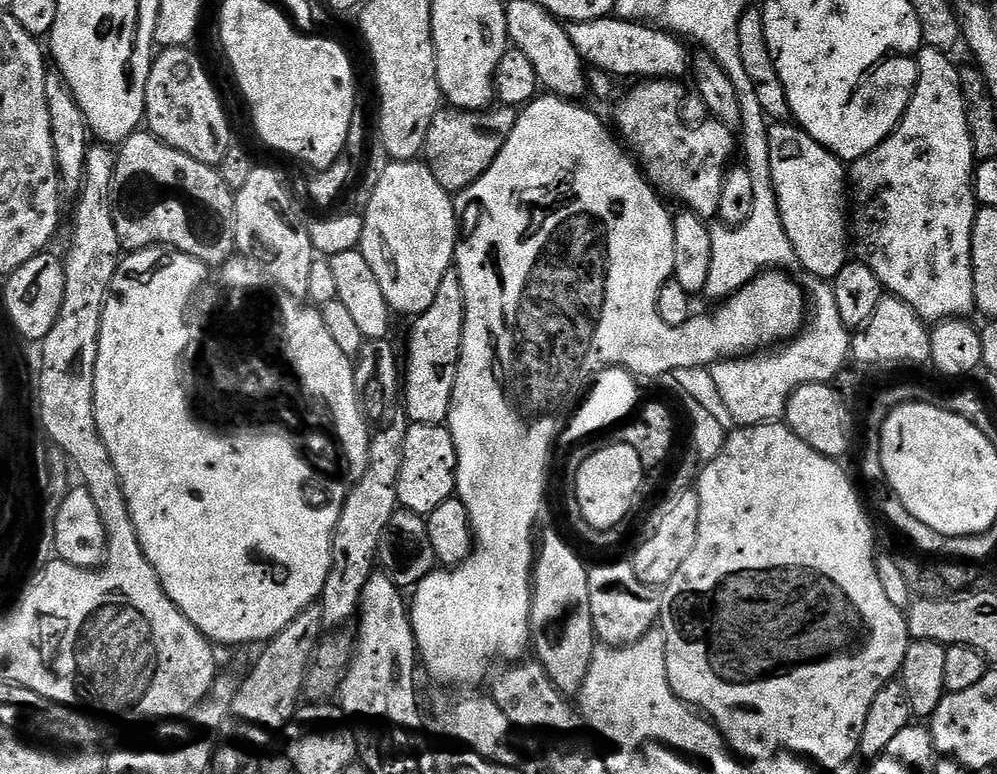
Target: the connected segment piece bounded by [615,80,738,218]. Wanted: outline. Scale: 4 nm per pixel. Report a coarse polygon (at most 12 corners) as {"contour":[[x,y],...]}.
{"contour":[[645,80],[615,131],[657,193],[715,217],[733,129],[680,117],[681,85]]}

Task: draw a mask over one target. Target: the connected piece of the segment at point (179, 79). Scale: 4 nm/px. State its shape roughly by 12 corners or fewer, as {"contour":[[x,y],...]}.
{"contour":[[188,46],[153,59],[146,128],[218,166],[233,147],[224,104]]}

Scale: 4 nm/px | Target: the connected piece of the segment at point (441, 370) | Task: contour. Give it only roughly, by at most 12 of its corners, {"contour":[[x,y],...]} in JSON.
{"contour":[[459,271],[411,321],[402,404],[443,425],[464,337]]}

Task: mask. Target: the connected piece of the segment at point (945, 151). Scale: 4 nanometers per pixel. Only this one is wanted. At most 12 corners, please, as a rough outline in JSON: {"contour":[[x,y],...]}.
{"contour":[[921,47],[850,164],[850,240],[925,322],[976,308],[961,69]]}

